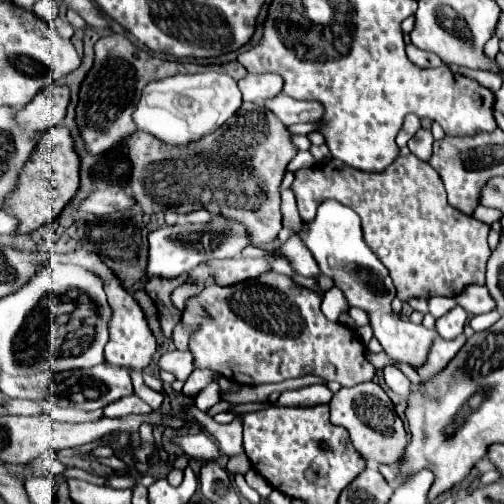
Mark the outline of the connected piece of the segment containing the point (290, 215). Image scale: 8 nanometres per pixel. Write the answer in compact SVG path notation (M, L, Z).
M291 188L281 192L281 214L283 227L289 227L294 233L301 230L302 220Z

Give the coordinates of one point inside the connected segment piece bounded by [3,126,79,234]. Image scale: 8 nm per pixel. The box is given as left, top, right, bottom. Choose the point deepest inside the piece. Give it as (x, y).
(51, 174)

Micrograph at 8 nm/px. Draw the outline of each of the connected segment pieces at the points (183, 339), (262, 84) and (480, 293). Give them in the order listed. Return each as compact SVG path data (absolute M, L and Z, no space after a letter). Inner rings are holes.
M183 320L177 322L177 326L173 328L173 342L177 346L177 350L187 350L187 344L189 344L189 336L195 332L193 326L185 326Z
M247 74L237 84L239 84L239 90L243 92L243 100L253 102L253 100L267 100L277 96L281 92L283 80L277 74L261 74L261 76Z
M472 284L454 298L470 316L487 313L496 308L496 303L485 285Z

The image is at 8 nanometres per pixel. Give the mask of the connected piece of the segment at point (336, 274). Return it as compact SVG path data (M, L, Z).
M325 200L317 210L315 220L309 224L303 224L303 230L299 232L299 236L303 238L303 242L315 256L321 272L325 276L329 276L337 288L343 290L347 304L357 306L367 312L373 336L381 342L383 350L391 358L407 362L411 366L423 364L437 332L427 330L423 324L405 326L405 322L393 314L393 310L391 310L391 300L395 298L393 282L389 280L387 268L371 252L371 248L363 242L359 216L351 208L339 204L337 200Z

